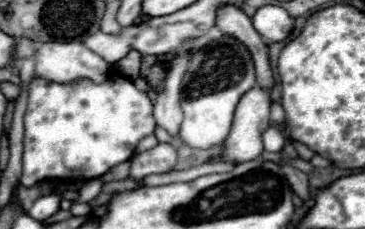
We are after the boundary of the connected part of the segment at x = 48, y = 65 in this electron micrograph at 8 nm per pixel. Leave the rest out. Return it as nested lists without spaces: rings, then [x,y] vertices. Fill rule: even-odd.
[[[46,43],[36,51],[36,75],[54,83],[74,83],[90,79],[104,83],[110,73],[110,65],[96,53],[86,49],[84,43]]]

